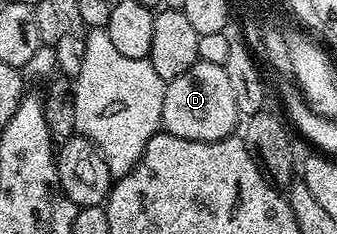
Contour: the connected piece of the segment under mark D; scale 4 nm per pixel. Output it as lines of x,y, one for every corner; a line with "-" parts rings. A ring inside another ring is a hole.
199,60
184,70
180,78
167,83
162,128
168,134
188,138
192,142
216,142
235,135
238,122
240,124
235,95
232,94
231,80
225,74
223,65

